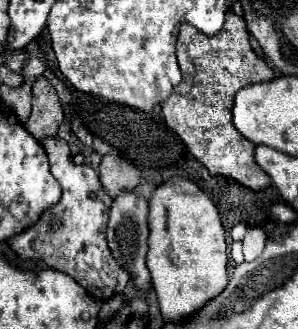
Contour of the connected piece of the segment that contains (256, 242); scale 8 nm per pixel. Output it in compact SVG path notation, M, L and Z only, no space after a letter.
M256 226L248 228L248 232L246 232L246 236L244 236L244 242L242 242L244 260L246 260L246 262L256 260L256 258L262 254L264 244L266 244L266 234L264 234L264 230L262 230L262 228L256 228Z

